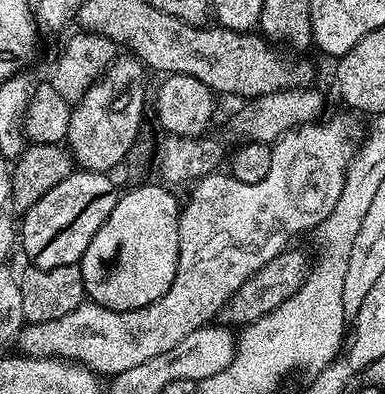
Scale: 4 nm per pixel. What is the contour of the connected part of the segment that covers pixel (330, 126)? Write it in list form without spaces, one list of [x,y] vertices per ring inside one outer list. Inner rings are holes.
[[[349,113],[346,114],[338,114],[335,118],[330,119],[327,117],[325,120],[304,122],[295,126],[293,130],[287,130],[285,134],[281,134],[270,146],[268,176],[264,176],[264,180],[256,180],[256,184],[244,184],[226,172],[223,172],[223,174],[211,172],[197,179],[193,183],[194,191],[191,192],[190,199],[187,202],[185,199],[178,216],[178,263],[176,264],[176,276],[172,280],[168,292],[164,292],[164,296],[160,296],[160,300],[135,310],[110,310],[107,306],[99,306],[97,302],[84,300],[72,312],[68,312],[68,316],[60,316],[60,320],[23,325],[16,339],[16,346],[22,349],[19,351],[27,358],[61,358],[67,362],[77,362],[79,366],[85,366],[86,369],[94,371],[99,376],[113,376],[120,372],[128,372],[128,368],[136,368],[136,364],[144,364],[144,360],[152,360],[152,356],[160,356],[163,352],[168,352],[168,348],[176,348],[176,344],[180,344],[180,340],[184,340],[184,336],[188,336],[196,328],[211,325],[224,308],[224,304],[228,304],[228,300],[232,300],[232,296],[238,291],[240,284],[244,284],[244,280],[248,280],[248,276],[252,276],[252,272],[264,268],[264,264],[268,264],[268,260],[272,260],[275,256],[281,254],[283,250],[287,249],[291,245],[290,238],[304,233],[305,230],[307,232],[313,231],[329,216],[332,208],[336,208],[336,200],[339,199],[340,192],[344,186],[346,170],[350,167],[350,162],[355,158],[356,143],[359,141],[357,136],[358,126],[349,118],[351,115]]]

